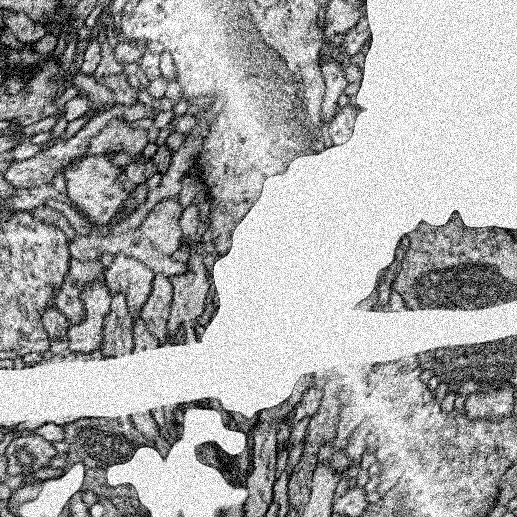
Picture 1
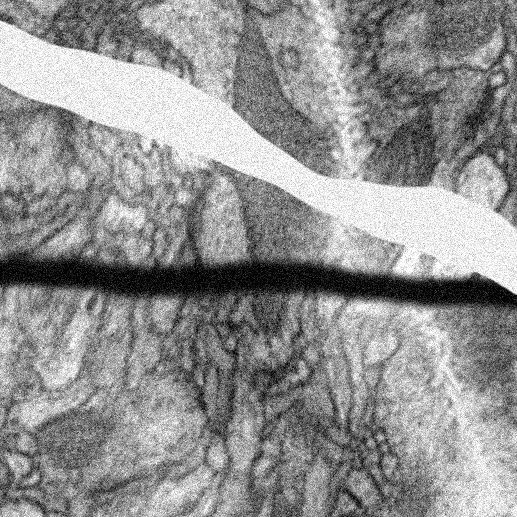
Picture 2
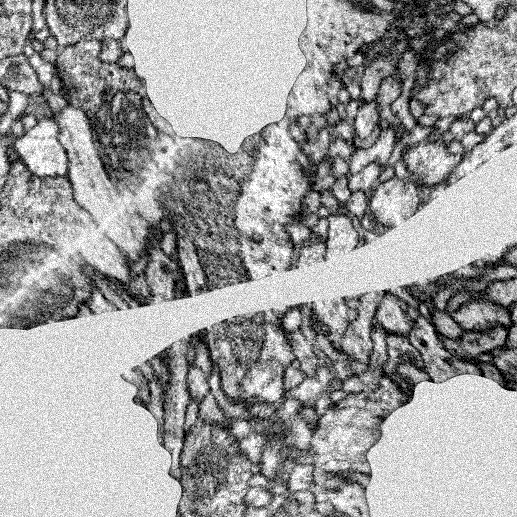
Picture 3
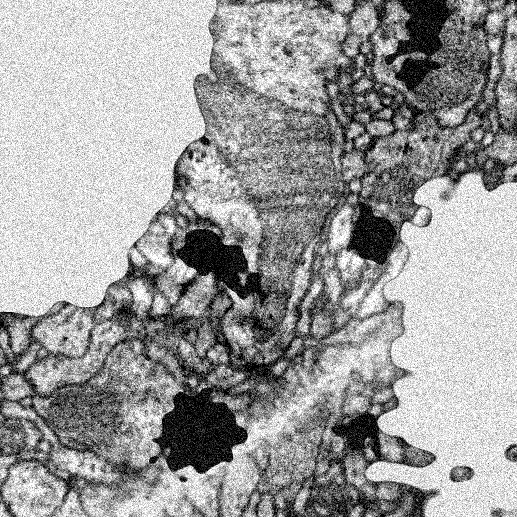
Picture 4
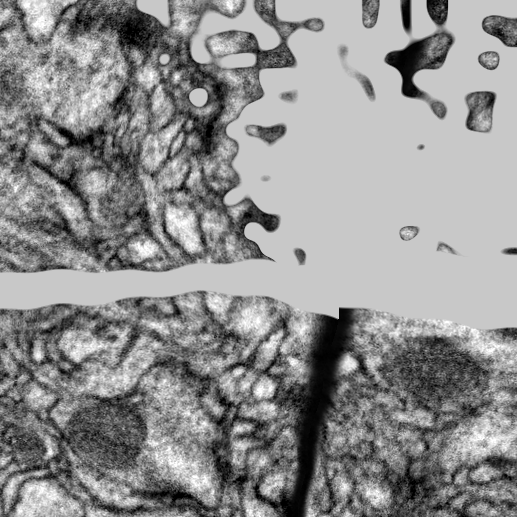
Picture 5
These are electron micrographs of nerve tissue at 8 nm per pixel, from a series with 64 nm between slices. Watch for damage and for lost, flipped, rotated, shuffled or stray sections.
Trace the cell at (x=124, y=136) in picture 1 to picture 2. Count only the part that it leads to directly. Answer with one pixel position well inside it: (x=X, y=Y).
(x=114, y=215)

